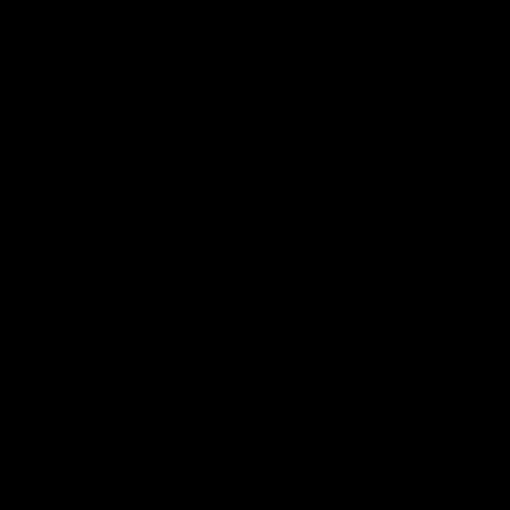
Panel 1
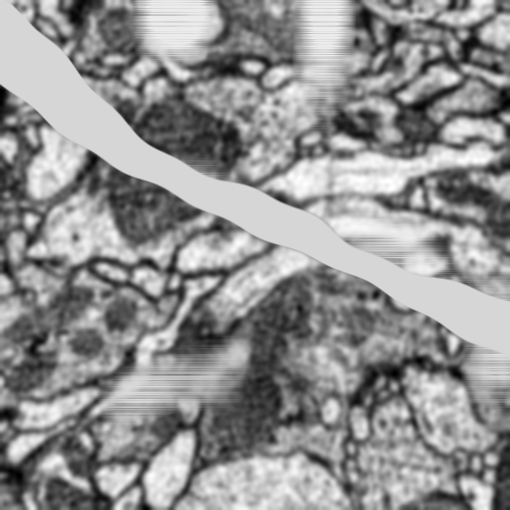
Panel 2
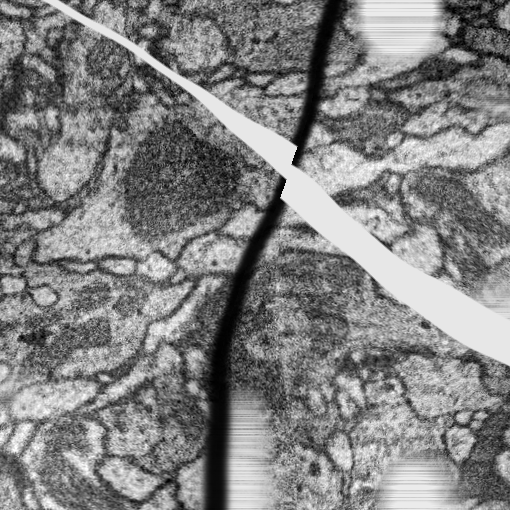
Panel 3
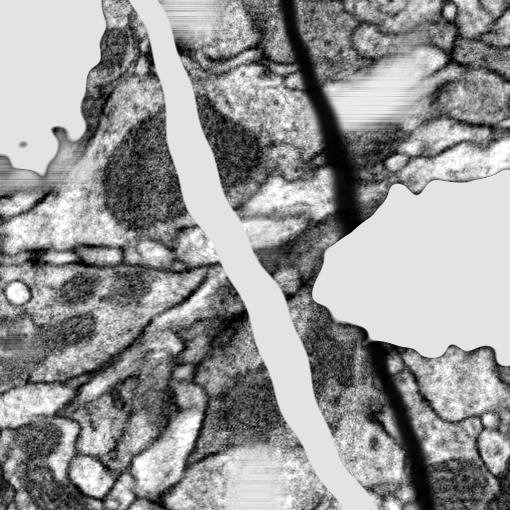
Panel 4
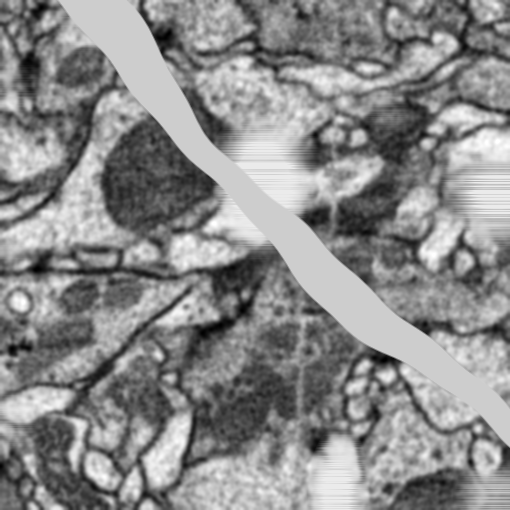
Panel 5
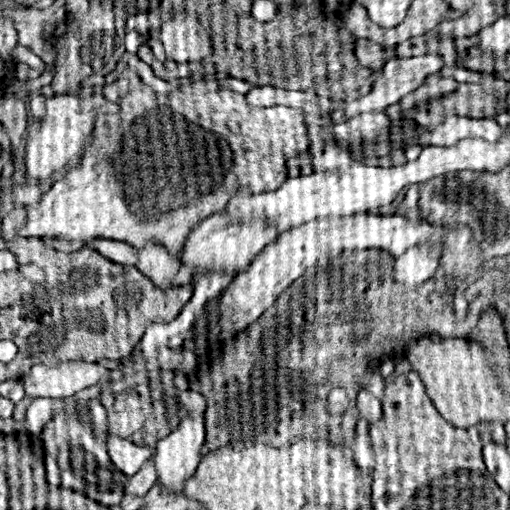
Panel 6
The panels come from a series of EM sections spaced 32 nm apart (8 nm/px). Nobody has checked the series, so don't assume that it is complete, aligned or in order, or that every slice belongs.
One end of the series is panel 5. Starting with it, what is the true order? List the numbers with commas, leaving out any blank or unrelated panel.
5, 4, 3, 6, 2

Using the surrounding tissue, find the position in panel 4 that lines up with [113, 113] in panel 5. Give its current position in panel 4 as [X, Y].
[128, 102]

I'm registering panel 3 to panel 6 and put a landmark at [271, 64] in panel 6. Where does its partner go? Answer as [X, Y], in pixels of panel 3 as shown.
[296, 48]

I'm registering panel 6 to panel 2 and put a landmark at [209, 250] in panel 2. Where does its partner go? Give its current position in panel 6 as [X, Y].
[223, 236]

